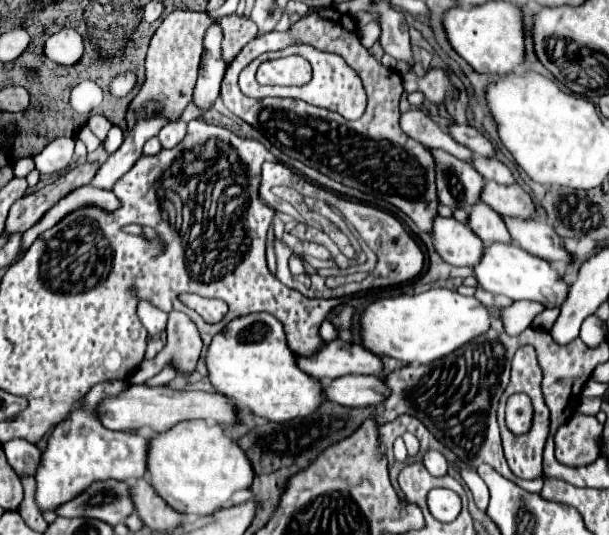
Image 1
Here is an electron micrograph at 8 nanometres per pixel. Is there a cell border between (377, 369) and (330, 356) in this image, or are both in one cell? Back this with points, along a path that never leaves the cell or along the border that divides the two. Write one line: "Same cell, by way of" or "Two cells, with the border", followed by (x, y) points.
Same cell, by way of (353, 362)

